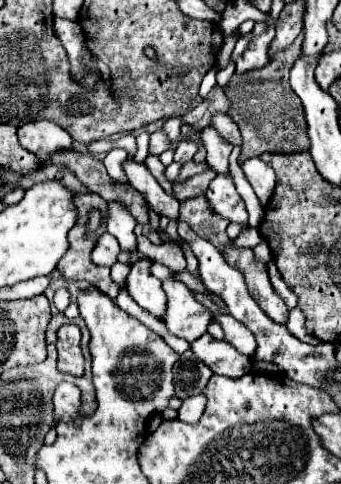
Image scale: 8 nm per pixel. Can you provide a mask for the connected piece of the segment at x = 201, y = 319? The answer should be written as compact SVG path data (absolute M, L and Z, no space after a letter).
M152 264L152 274L162 280L164 292L168 296L168 308L162 314L162 322L170 334L192 342L206 332L210 322L210 310L198 304L192 292L182 292L182 282L172 280L172 270L162 264Z

